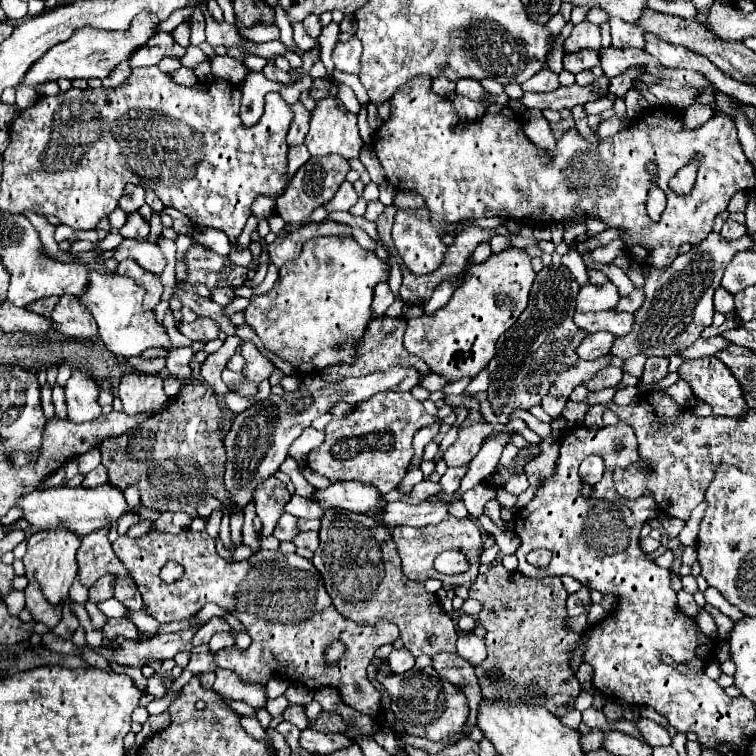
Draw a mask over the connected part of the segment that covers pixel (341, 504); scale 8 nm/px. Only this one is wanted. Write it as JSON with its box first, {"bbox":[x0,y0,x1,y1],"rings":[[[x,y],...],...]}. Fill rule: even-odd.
{"bbox":[313,482,379,514],"rings":[[[333,482],[323,490],[315,490],[313,500],[321,504],[321,508],[341,508],[357,514],[375,512],[375,504],[379,502],[379,492],[369,484],[355,482]]]}

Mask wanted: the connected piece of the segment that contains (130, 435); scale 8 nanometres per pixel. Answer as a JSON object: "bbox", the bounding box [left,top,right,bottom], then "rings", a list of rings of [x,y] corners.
{"bbox":[99,384,227,514],"rings":[[[185,384],[181,388],[181,392],[177,394],[177,398],[171,402],[171,406],[163,414],[153,416],[147,422],[143,422],[141,426],[137,426],[135,430],[125,432],[123,436],[119,436],[119,440],[107,440],[107,444],[99,446],[99,450],[101,450],[101,464],[109,470],[109,482],[111,482],[111,486],[115,486],[121,492],[125,488],[129,488],[129,486],[135,486],[139,490],[139,494],[141,494],[141,504],[147,506],[147,508],[155,508],[157,512],[185,512],[185,514],[189,514],[189,510],[195,512],[195,506],[199,506],[203,502],[203,498],[217,498],[217,500],[221,500],[227,506],[227,492],[223,488],[223,462],[225,462],[225,452],[223,452],[223,444],[221,444],[221,418],[225,418],[225,414],[221,412],[221,406],[217,402],[215,392],[209,398],[207,392],[205,392],[205,388],[207,386],[203,386],[203,384]]]}

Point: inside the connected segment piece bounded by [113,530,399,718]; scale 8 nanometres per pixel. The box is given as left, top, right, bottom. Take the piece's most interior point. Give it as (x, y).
(280, 598)

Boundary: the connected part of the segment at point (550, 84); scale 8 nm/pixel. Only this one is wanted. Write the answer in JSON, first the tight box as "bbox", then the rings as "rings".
{"bbox":[521,66,559,92],"rings":[[[545,66],[545,68],[541,68],[531,80],[527,80],[521,88],[523,88],[523,92],[553,92],[555,88],[559,88],[557,74],[551,72],[551,70]]]}

